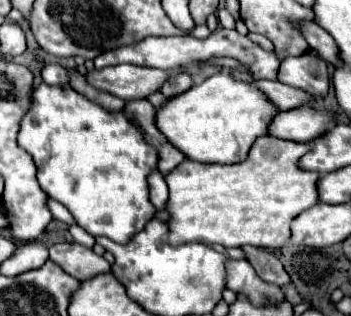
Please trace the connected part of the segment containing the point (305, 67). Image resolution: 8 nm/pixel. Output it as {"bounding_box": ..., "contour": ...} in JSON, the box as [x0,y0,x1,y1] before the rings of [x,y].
{"bounding_box":[279,52,329,100],"contour":[[[315,52],[289,56],[281,62],[279,82],[307,92],[313,100],[323,100],[329,90],[327,64]]]}

